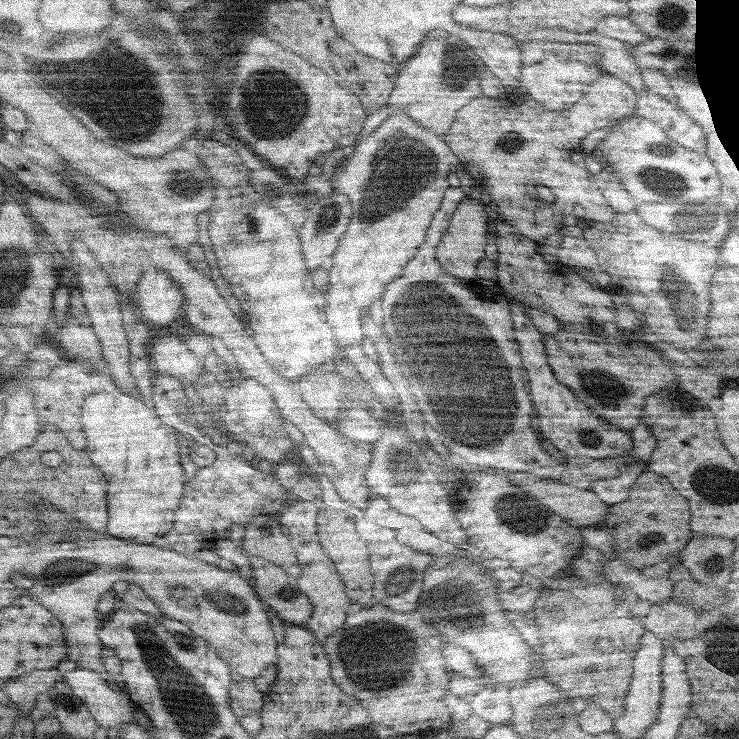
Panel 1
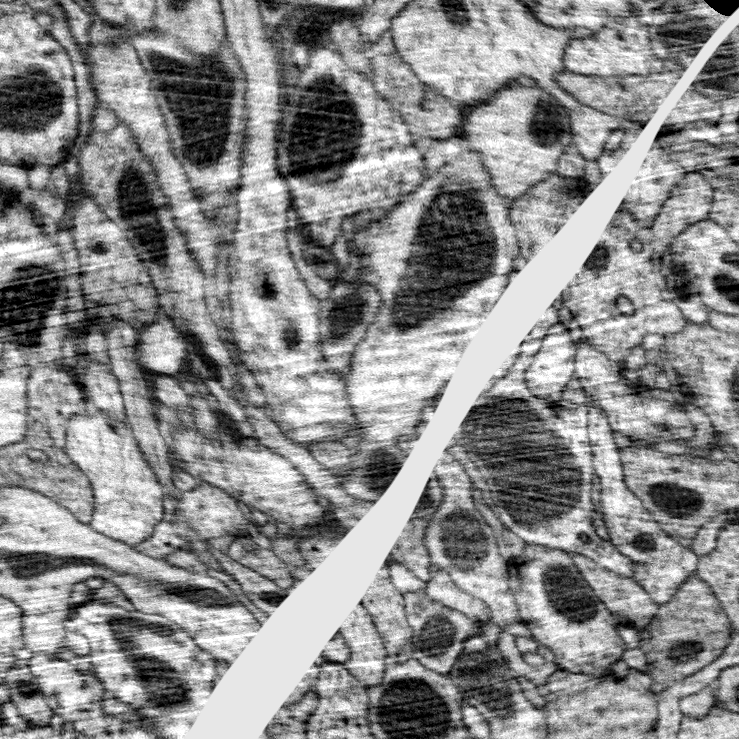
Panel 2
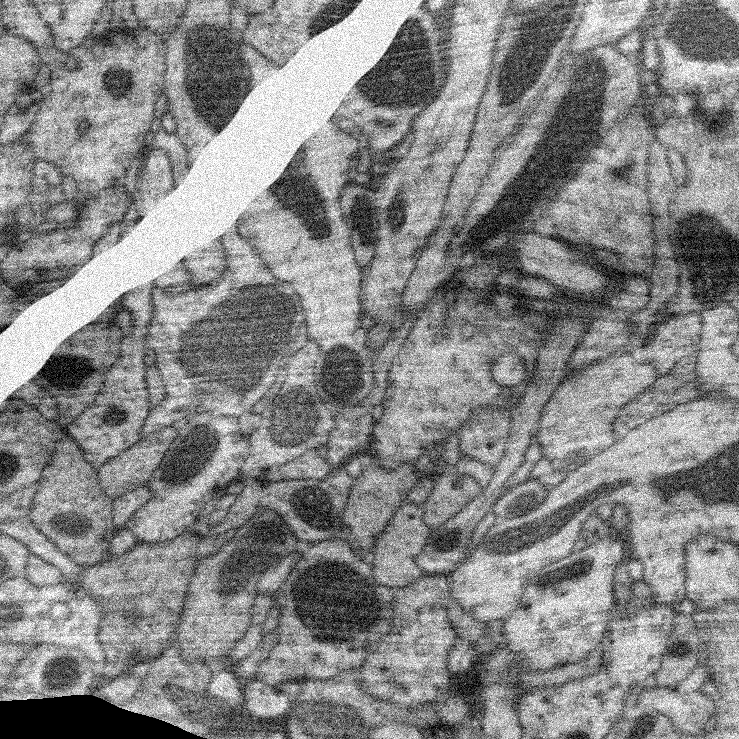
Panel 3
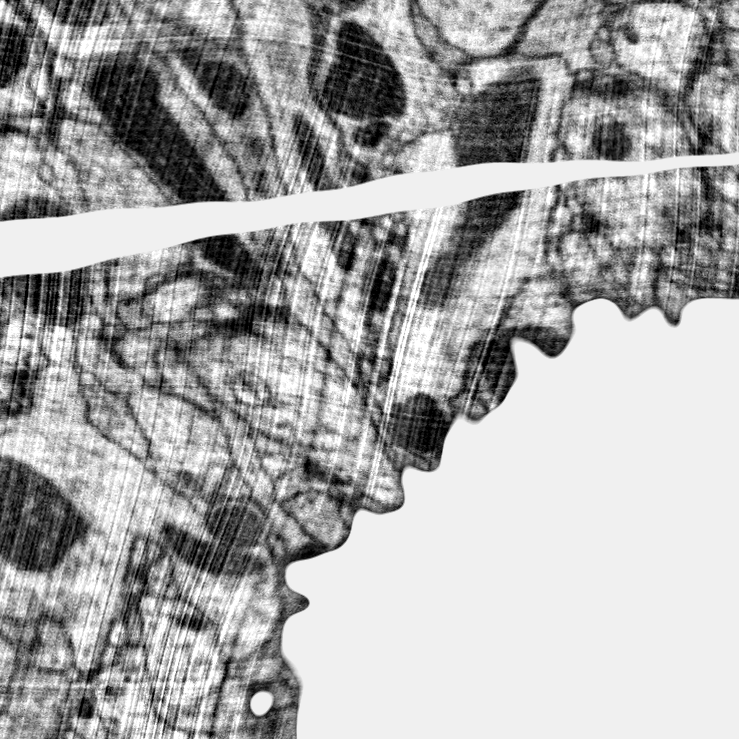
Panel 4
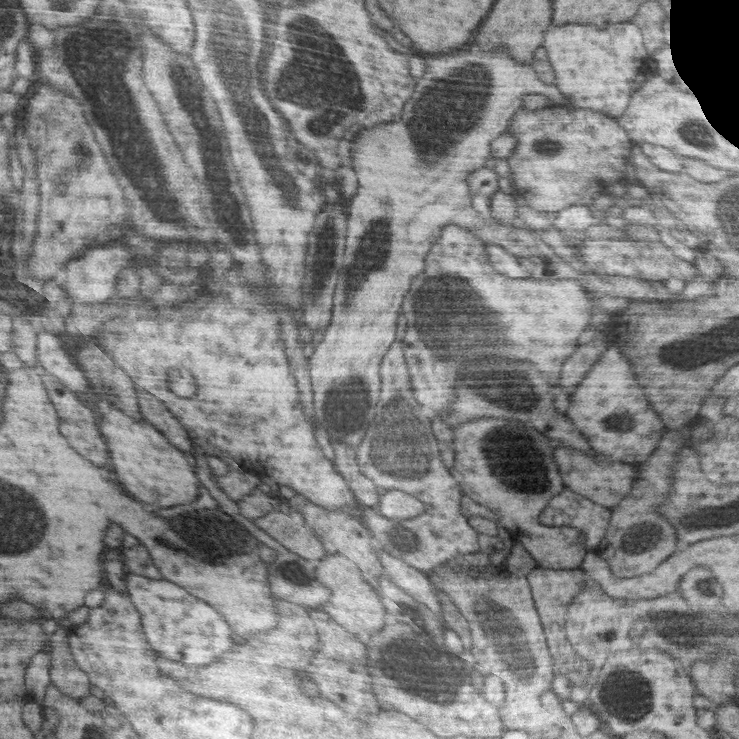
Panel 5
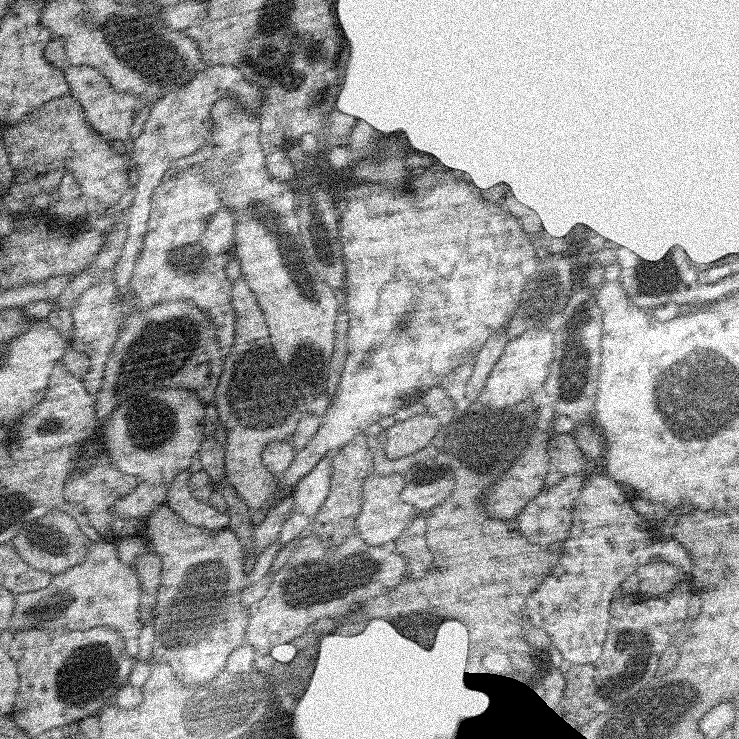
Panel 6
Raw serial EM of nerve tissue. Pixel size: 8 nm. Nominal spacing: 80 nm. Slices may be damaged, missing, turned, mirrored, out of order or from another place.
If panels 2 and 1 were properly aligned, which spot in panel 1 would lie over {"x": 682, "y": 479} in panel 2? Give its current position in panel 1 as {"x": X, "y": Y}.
{"x": 613, "y": 366}

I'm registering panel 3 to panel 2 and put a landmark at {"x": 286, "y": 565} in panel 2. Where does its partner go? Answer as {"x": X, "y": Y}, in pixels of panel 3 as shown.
{"x": 424, "y": 497}

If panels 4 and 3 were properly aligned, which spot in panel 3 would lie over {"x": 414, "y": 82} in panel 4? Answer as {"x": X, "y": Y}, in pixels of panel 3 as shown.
{"x": 292, "y": 20}

